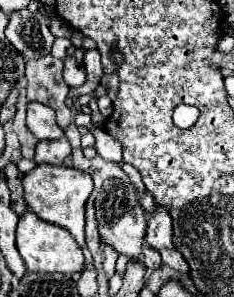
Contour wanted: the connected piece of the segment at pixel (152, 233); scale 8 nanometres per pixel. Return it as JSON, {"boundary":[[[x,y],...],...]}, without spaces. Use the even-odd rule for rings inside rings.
{"boundary":[[[157,206],[153,212],[147,212],[147,244],[151,248],[173,248],[171,244],[171,216],[163,206]]]}

